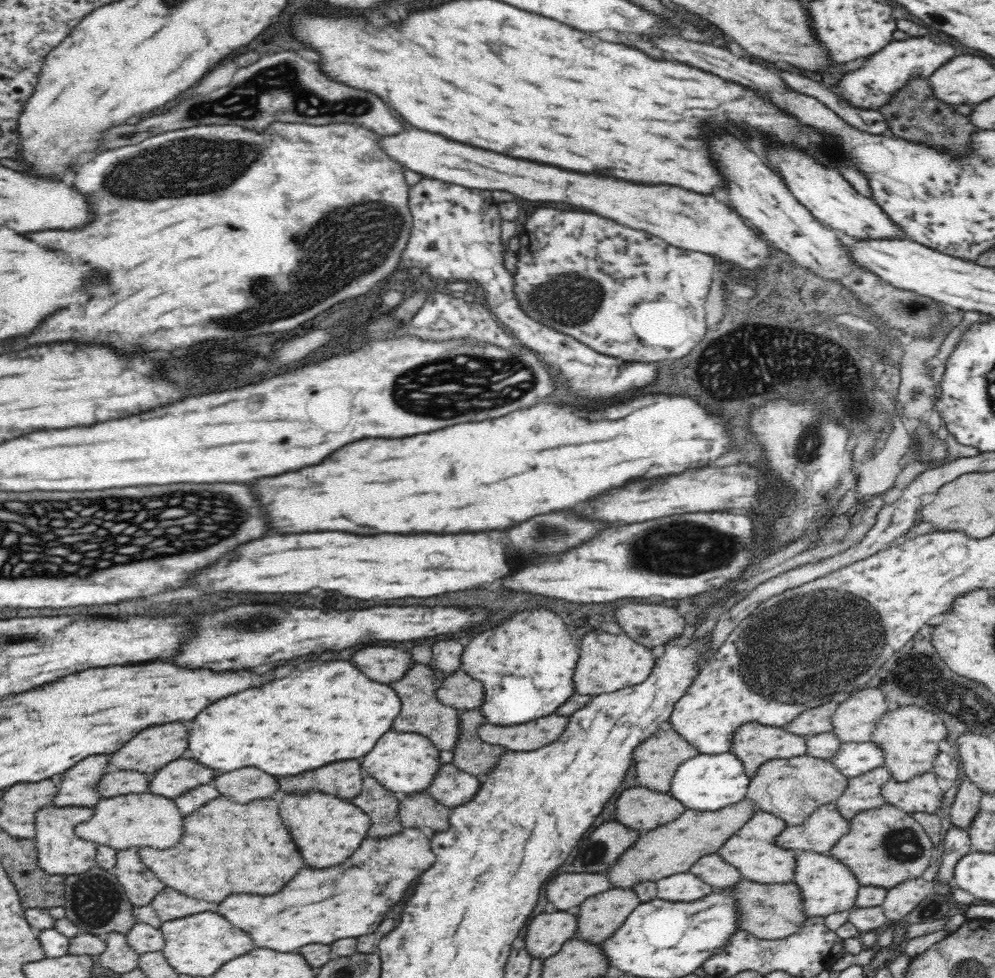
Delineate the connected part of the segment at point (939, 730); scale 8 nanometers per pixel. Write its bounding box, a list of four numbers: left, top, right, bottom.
[871,706,948,782]

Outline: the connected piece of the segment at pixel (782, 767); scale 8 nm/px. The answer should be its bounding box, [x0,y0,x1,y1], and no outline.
[745,754,850,826]

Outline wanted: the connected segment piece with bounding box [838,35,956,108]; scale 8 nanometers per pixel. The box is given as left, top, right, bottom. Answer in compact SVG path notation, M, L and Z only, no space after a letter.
M929 36L908 37L904 42L890 42L884 46L884 50L876 52L872 60L862 66L856 72L850 72L844 76L844 80L838 84L838 90L848 96L852 106L870 108L870 106L882 106L886 104L892 94L916 76L931 77L936 70L942 68L948 61L956 56L956 48L946 42L936 42Z

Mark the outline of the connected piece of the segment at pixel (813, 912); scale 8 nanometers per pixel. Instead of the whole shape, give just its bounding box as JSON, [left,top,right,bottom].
[795,851,858,917]

